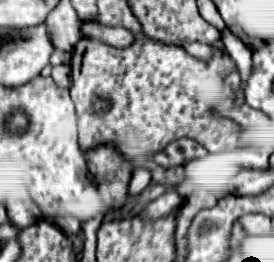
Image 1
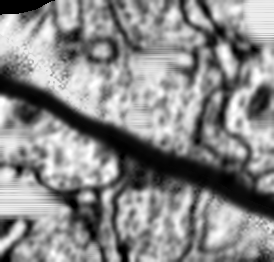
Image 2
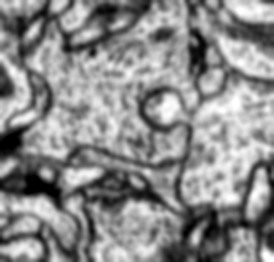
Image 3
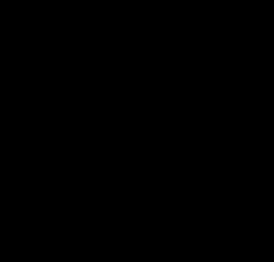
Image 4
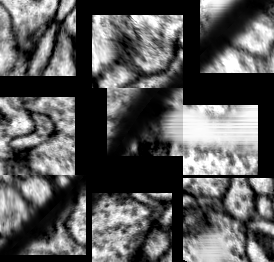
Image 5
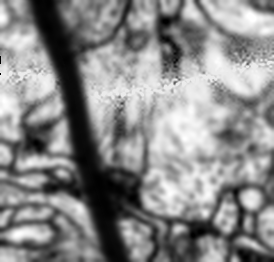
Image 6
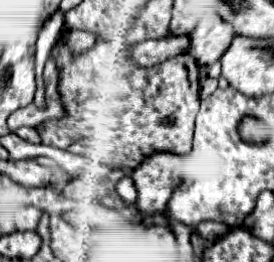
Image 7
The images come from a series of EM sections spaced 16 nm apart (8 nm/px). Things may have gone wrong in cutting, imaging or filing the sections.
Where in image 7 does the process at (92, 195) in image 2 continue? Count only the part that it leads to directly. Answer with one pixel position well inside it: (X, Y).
(209, 230)

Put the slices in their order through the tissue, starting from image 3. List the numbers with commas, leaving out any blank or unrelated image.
3, 5, 6, 2, 1, 7

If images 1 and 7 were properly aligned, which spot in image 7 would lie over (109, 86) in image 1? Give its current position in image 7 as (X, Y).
(160, 106)

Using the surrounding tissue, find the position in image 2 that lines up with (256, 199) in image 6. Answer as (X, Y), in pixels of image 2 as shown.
(0, 175)

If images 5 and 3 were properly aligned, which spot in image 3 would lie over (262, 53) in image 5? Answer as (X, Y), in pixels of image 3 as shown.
(272, 80)

